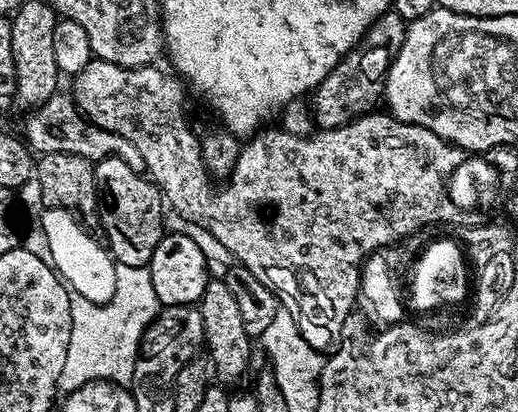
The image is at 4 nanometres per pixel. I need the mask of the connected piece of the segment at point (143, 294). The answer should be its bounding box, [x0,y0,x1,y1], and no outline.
[59,265,161,393]

